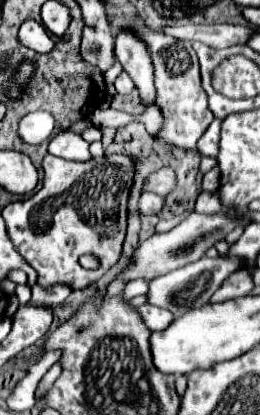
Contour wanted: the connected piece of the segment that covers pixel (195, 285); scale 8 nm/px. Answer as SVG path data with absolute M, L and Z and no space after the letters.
M203 256L199 262L191 262L179 270L173 270L171 274L159 276L149 284L149 292L147 292L147 302L151 302L153 306L165 308L169 312L173 312L173 316L183 316L185 312L193 310L193 308L201 308L205 304L209 304L211 294L223 284L223 280L233 274L235 270L243 268L243 262L239 262L237 258L207 258Z

